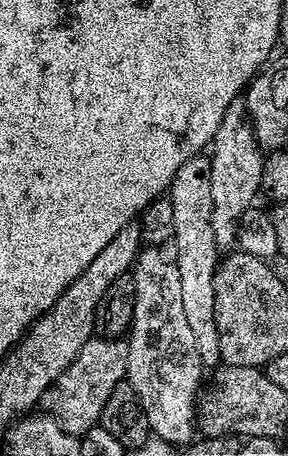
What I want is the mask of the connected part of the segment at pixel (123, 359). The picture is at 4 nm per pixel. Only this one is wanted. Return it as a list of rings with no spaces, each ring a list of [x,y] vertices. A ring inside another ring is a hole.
[[[90,339],[82,350],[78,350],[78,358],[74,358],[74,362],[70,362],[70,366],[66,366],[66,370],[62,370],[62,374],[58,374],[55,382],[44,391],[43,411],[77,433],[89,432],[99,425],[106,398],[110,398],[114,386],[125,383],[127,374],[128,345],[123,339]]]

